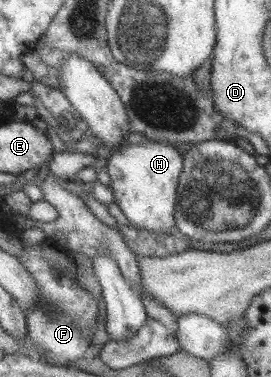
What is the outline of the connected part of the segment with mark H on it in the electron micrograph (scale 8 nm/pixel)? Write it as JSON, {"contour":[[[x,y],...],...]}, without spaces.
{"contour":[[[149,139],[113,151],[106,165],[116,203],[137,228],[171,235],[176,227],[176,206],[180,196],[177,188],[184,169],[184,158],[167,141]]]}

